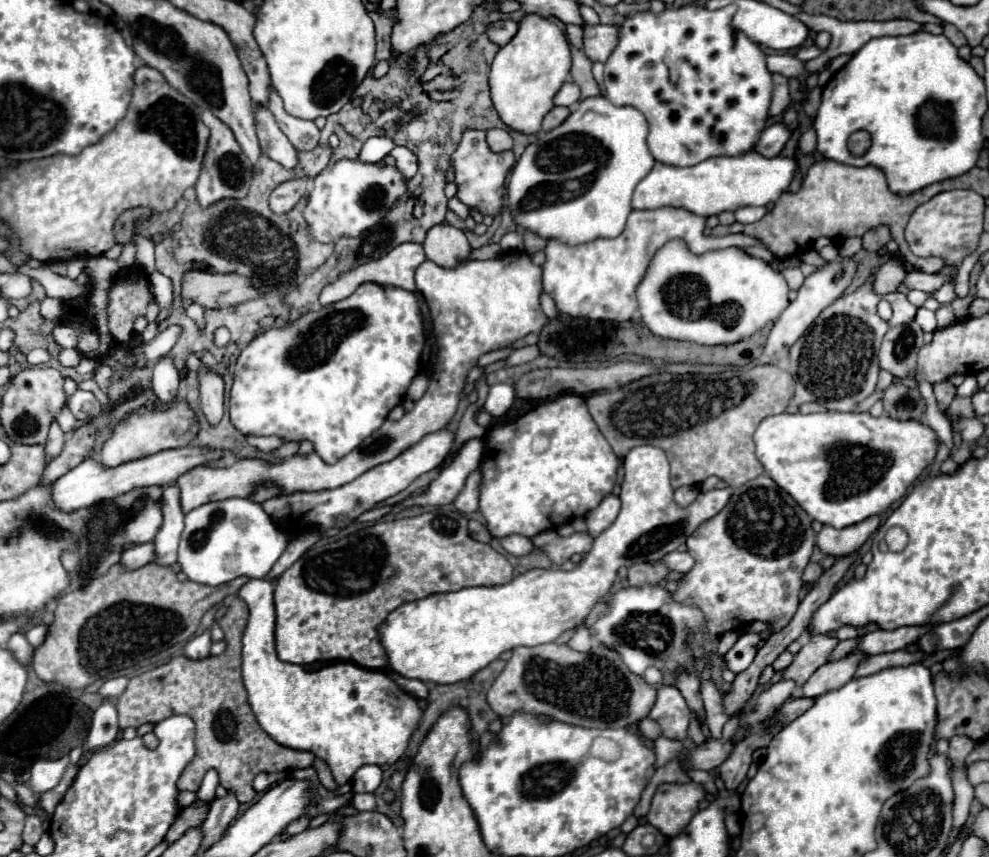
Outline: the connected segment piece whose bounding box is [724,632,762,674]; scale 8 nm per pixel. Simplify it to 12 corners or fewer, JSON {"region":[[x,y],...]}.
{"region":[[746,632],[728,650],[732,672],[746,670],[754,656],[760,634]]}

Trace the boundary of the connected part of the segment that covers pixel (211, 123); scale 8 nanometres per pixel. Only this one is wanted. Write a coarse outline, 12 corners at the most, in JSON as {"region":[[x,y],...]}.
{"region":[[212,112],[196,182],[200,206],[242,198],[252,164]]}

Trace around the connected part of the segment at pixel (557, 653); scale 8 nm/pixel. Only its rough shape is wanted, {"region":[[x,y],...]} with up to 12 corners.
{"region":[[602,644],[514,648],[498,716],[586,728],[648,716],[656,688]]}

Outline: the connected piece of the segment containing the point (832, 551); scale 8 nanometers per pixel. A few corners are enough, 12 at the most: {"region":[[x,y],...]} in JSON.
{"region":[[878,514],[836,530],[822,526],[824,554],[856,552],[878,526]]}

